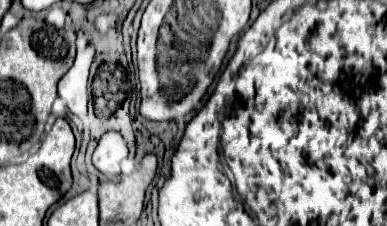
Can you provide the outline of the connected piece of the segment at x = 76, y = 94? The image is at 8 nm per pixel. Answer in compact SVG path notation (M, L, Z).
M86 46L80 54L76 54L74 66L62 76L58 82L58 96L66 102L68 110L82 118L88 106L88 72L94 60L94 48Z

